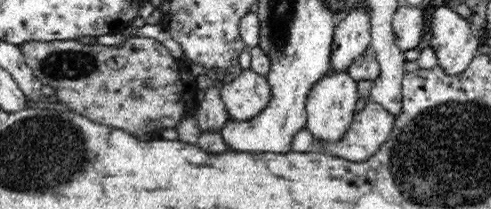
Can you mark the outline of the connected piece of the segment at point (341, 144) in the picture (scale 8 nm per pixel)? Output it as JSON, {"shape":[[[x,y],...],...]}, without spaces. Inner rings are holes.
{"shape":[[[370,100],[365,108],[353,114],[349,128],[338,142],[314,137],[314,151],[358,163],[366,161],[387,142],[395,121],[396,118],[381,104]]]}

